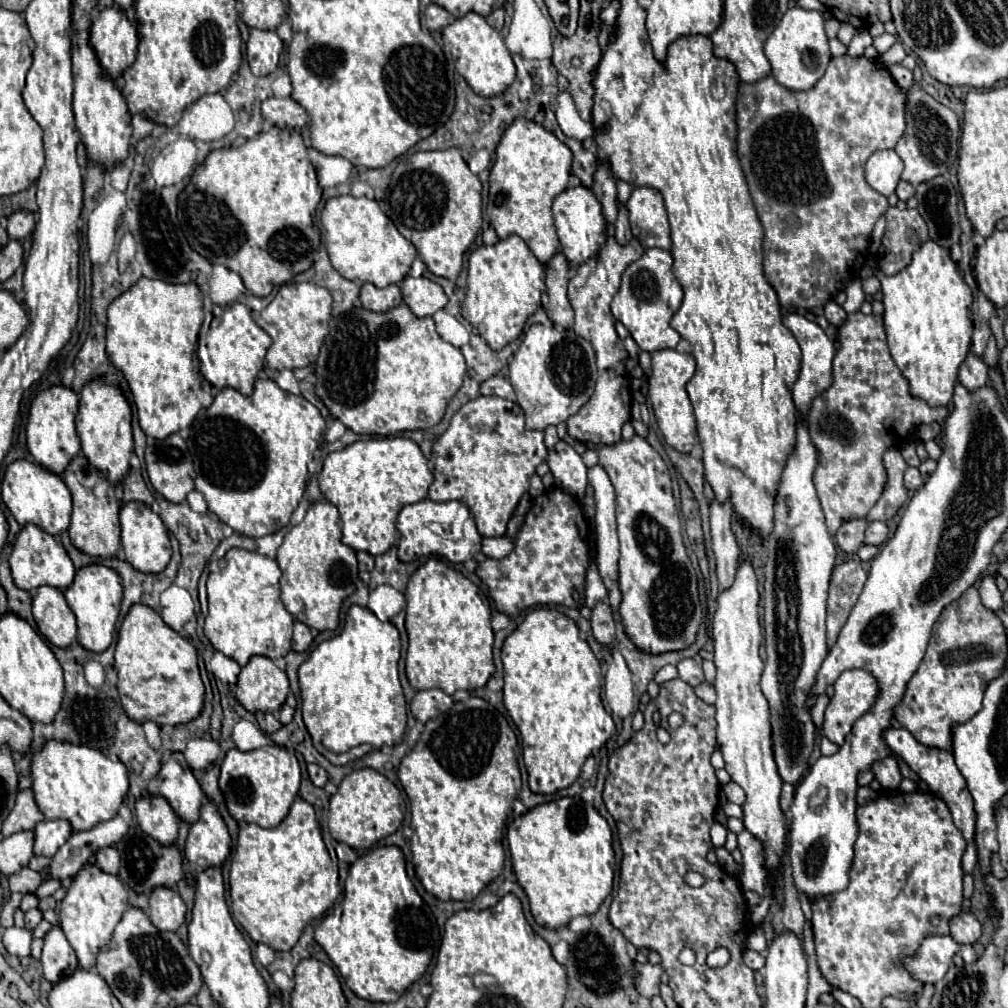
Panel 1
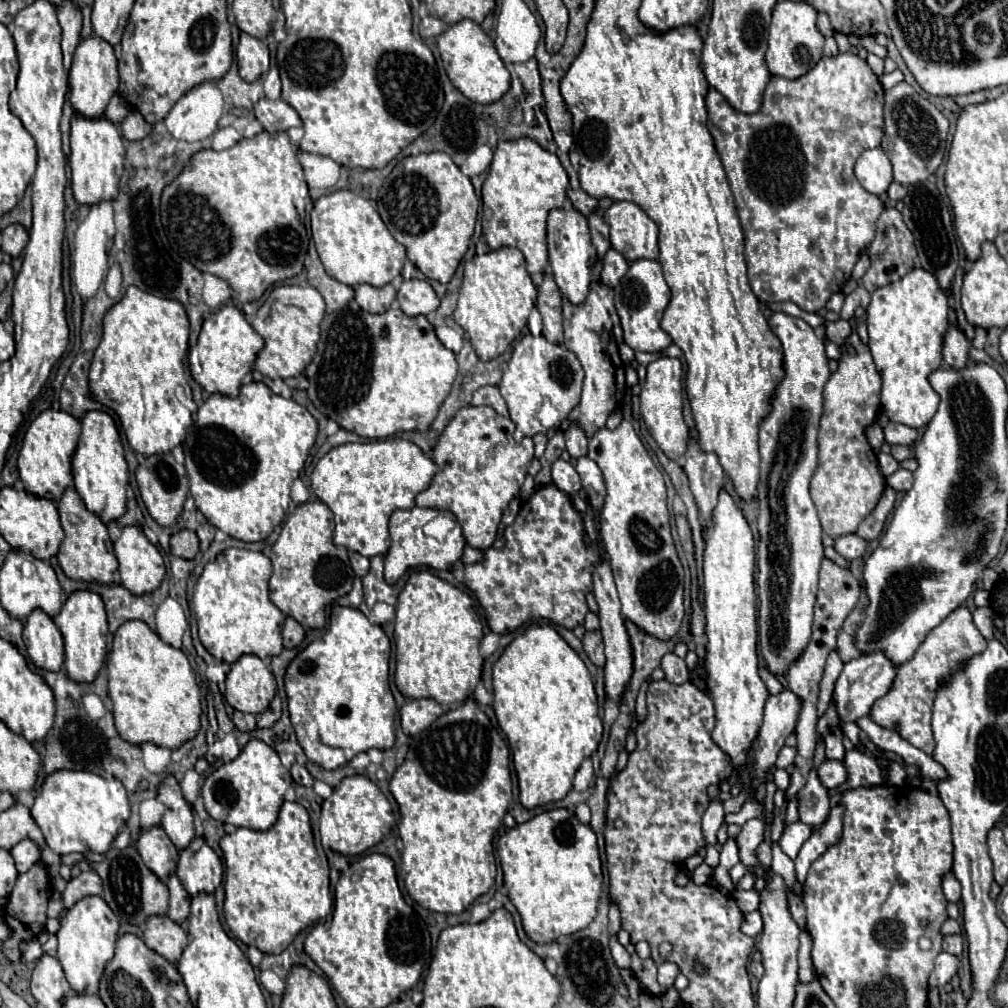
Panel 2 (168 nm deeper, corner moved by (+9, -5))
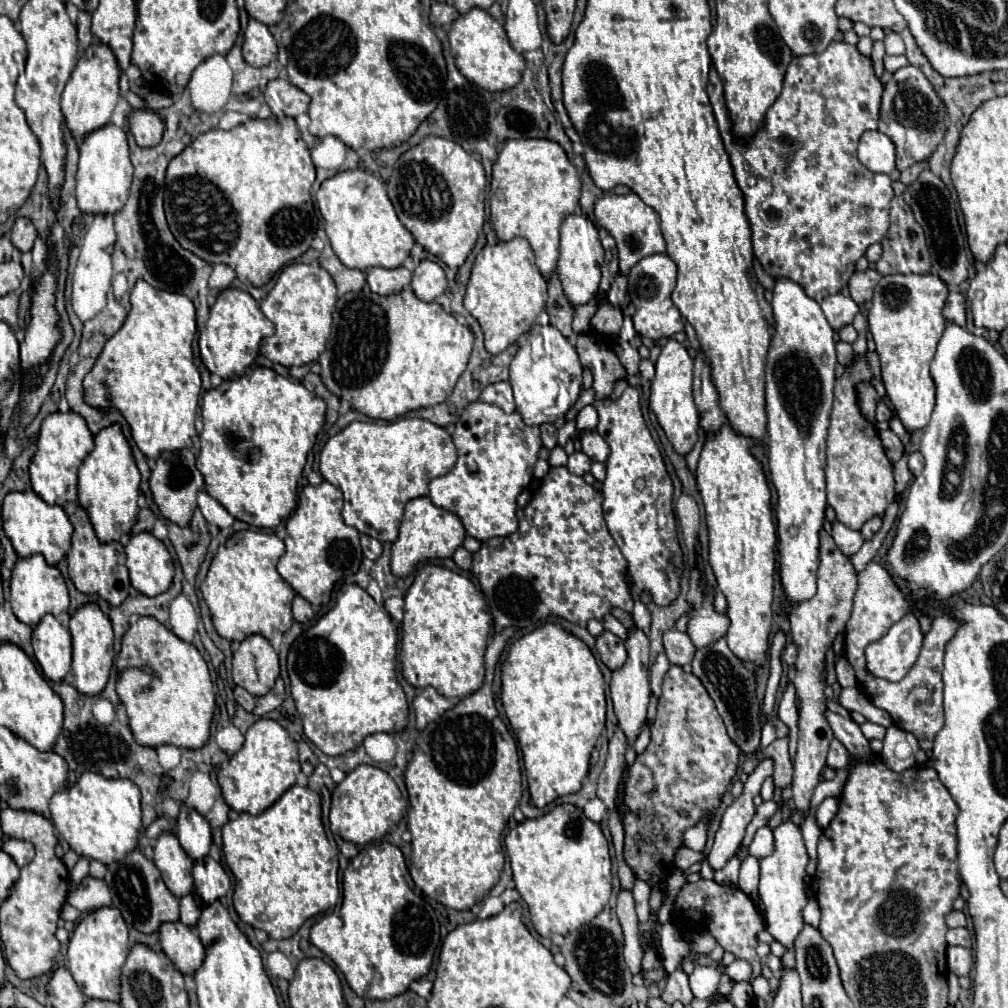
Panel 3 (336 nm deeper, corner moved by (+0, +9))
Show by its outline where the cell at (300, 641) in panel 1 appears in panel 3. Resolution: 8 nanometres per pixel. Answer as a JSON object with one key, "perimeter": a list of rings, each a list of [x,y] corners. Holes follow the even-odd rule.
{"perimeter":[[[295,596],[295,600],[293,600],[293,618],[295,618],[295,622],[301,622],[301,624],[305,624],[313,618],[311,604],[307,600],[303,600],[301,596]]]}

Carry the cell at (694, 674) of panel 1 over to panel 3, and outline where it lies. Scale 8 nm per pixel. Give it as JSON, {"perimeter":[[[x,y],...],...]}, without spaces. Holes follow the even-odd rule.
{"perimeter":[[[675,628],[663,634],[663,646],[665,646],[665,654],[671,664],[687,666],[693,660],[695,646],[691,644],[691,638]]]}

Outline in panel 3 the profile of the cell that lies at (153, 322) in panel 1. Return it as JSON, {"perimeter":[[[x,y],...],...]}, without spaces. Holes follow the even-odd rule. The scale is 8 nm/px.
{"perimeter":[[[139,280],[131,292],[131,310],[123,326],[107,340],[93,370],[85,376],[85,402],[97,408],[117,408],[131,426],[133,440],[147,458],[157,458],[165,450],[181,450],[191,446],[195,432],[201,378],[193,362],[193,338],[197,332],[193,302],[177,292],[163,292]]]}

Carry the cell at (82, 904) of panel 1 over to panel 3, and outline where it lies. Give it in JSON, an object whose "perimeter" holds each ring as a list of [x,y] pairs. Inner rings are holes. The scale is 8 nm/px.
{"perimeter":[[[115,906],[97,908],[77,922],[69,940],[67,962],[75,982],[87,998],[119,1002],[119,970],[129,954],[129,948],[127,924]]]}

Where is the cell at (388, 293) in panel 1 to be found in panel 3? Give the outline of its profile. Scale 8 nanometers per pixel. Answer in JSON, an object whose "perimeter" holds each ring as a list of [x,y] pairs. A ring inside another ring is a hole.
{"perimeter":[[[403,266],[387,270],[387,268],[369,268],[367,270],[367,284],[375,294],[391,296],[401,292],[411,284],[411,272]]]}

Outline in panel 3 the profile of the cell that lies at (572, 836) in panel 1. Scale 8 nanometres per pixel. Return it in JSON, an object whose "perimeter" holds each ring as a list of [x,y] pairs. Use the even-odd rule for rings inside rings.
{"perimeter":[[[557,804],[553,810],[539,818],[527,818],[519,822],[507,836],[505,848],[513,868],[515,888],[527,902],[531,912],[531,922],[535,930],[551,938],[551,934],[567,934],[575,928],[591,922],[609,902],[612,893],[612,862],[609,846],[601,832],[601,826],[589,820],[583,810],[573,804]]]}

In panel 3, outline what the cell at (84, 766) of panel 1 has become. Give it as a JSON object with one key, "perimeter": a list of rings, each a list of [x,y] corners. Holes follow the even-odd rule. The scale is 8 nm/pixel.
{"perimeter":[[[83,772],[75,784],[71,784],[69,788],[63,788],[63,790],[55,792],[55,796],[51,796],[49,810],[51,810],[51,820],[53,820],[55,828],[59,826],[57,832],[61,834],[61,838],[67,840],[69,846],[77,854],[85,856],[87,860],[101,860],[103,864],[123,860],[125,854],[129,854],[135,848],[137,836],[143,832],[141,794],[139,794],[139,788],[129,778],[105,778],[97,772]]]}

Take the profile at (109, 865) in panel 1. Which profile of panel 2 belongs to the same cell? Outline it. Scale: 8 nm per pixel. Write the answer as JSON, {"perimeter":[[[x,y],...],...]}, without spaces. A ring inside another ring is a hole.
{"perimeter":[[[80,872],[80,876],[72,878],[62,894],[66,910],[70,910],[76,902],[80,902],[86,896],[98,896],[102,894],[102,880],[96,872]]]}

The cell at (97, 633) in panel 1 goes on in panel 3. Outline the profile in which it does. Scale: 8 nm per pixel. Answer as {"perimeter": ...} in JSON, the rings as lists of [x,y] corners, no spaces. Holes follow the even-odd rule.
{"perimeter":[[[87,602],[75,610],[69,622],[69,632],[73,638],[73,666],[71,666],[71,682],[81,694],[95,696],[99,694],[109,678],[109,670],[113,664],[113,628],[107,614],[99,608],[97,602]]]}

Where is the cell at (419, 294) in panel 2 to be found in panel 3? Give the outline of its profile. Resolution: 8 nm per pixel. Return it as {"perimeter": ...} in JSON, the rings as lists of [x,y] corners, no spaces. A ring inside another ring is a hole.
{"perimeter":[[[421,260],[419,266],[413,272],[413,282],[411,288],[415,296],[423,302],[433,302],[437,296],[441,296],[447,288],[445,272],[437,262],[431,260]]]}

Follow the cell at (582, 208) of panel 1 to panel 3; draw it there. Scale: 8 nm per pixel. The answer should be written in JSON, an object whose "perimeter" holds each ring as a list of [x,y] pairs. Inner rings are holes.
{"perimeter":[[[581,212],[569,214],[561,224],[561,246],[559,246],[559,264],[557,274],[561,278],[565,296],[573,306],[587,304],[599,290],[603,264],[603,246],[599,242],[599,230],[595,224]]]}

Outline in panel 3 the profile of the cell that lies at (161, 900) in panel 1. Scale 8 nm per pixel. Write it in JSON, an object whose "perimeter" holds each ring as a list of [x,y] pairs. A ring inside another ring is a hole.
{"perimeter":[[[167,922],[159,928],[161,950],[173,960],[175,968],[181,974],[193,974],[203,962],[203,942],[197,936],[195,928],[183,922]]]}

